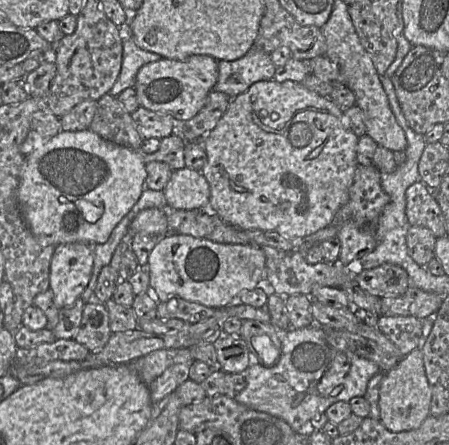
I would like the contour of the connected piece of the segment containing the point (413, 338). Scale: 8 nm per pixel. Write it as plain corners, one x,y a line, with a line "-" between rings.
379,316
375,319
374,325
390,339
390,341
399,349
402,356
408,355
416,348
421,349
425,340
422,335
422,320
414,316

